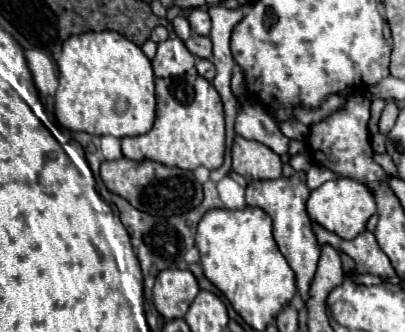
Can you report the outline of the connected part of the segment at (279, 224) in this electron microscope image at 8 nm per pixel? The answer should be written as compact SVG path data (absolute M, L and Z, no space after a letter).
M296 172L290 178L276 178L276 180L248 180L246 186L246 204L248 206L258 206L262 208L274 222L274 238L276 244L280 248L280 252L284 254L284 258L288 260L290 268L296 274L296 286L298 292L302 294L302 298L308 298L308 288L312 282L312 276L316 272L316 264L320 258L320 246L316 242L316 236L312 232L312 222L306 214L306 200L310 196L310 190L306 186L306 174L304 172Z

